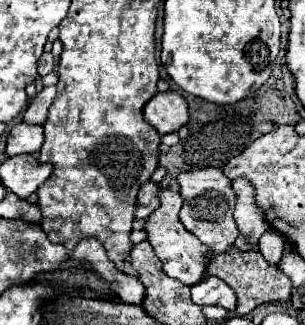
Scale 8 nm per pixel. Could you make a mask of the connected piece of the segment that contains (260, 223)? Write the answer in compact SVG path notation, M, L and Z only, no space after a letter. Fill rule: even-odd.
M236 178L232 180L232 188L236 192L236 210L234 220L238 224L238 230L242 236L250 240L250 248L258 246L258 238L270 228L266 222L262 210L256 204L256 192L248 178Z

